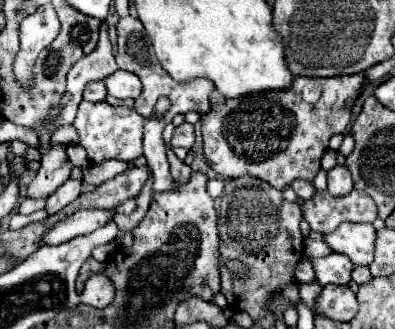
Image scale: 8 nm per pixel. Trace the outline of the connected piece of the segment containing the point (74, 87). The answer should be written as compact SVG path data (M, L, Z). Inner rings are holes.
M103 23L101 25L99 47L71 67L71 71L67 75L67 93L71 97L79 97L81 99L81 93L85 91L87 83L101 81L107 75L111 75L115 69L117 69L117 63L115 63L115 57L111 53L107 25Z

